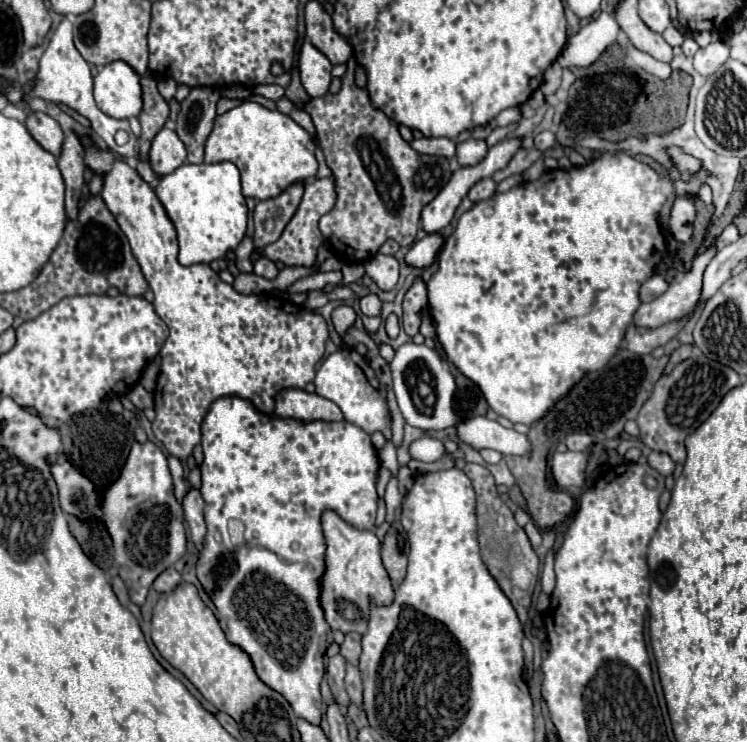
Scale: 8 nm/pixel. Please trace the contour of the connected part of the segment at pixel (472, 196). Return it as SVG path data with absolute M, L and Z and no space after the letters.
M482 179L482 181L478 181L470 191L468 191L468 199L470 201L482 201L482 199L488 199L488 197L492 197L496 193L496 183L494 183L494 179Z

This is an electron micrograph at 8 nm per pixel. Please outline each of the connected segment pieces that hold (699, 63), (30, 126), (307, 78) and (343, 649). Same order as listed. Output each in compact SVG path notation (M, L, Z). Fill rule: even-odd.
M724 41L710 43L710 45L696 51L694 69L702 75L712 75L728 59L728 55L730 55L730 49Z
M30 111L26 115L28 133L52 155L60 155L60 147L64 141L64 131L56 119L46 115L44 111Z
M308 39L300 49L298 67L300 67L302 85L310 97L322 97L328 93L334 65Z
M346 633L344 635L344 643L340 645L340 653L346 657L346 661L350 661L352 665L358 665L358 657L360 657L360 635L358 633Z

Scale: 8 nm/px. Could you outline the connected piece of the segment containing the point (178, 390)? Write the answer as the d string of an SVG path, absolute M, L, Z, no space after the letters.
M82 137L82 145L86 165L104 175L102 199L128 237L132 253L138 259L150 289L154 291L154 309L170 331L164 347L160 349L162 371L152 393L156 409L152 429L156 439L162 441L172 457L186 461L202 439L202 421L208 415L210 405L220 397L248 399L260 413L274 417L276 393L284 389L304 389L314 379L314 365L322 359L328 341L328 327L322 315L272 293L240 295L232 285L220 281L220 277L206 263L182 267L176 259L176 229L168 219L162 203L158 201L154 189L144 183L136 169L132 169L124 159L116 159L112 151L100 151L88 137Z

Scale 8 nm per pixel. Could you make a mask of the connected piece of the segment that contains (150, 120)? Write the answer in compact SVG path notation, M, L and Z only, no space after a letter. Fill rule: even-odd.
M144 75L140 79L140 85L142 85L144 105L138 115L140 125L142 125L142 135L138 137L138 143L140 143L140 159L148 161L150 143L168 119L168 103L160 97L160 93L156 89L156 81L150 75Z

